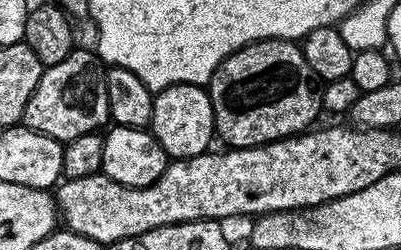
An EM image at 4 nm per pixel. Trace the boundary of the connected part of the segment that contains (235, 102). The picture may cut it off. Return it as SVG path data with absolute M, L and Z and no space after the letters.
M262 39L235 51L226 61L222 61L212 74L212 82L206 90L216 122L216 135L224 138L229 148L257 147L263 143L273 143L276 139L286 139L299 135L311 128L312 123L322 115L320 93L321 80L316 78L314 69L306 65L303 50L295 42L287 39Z

